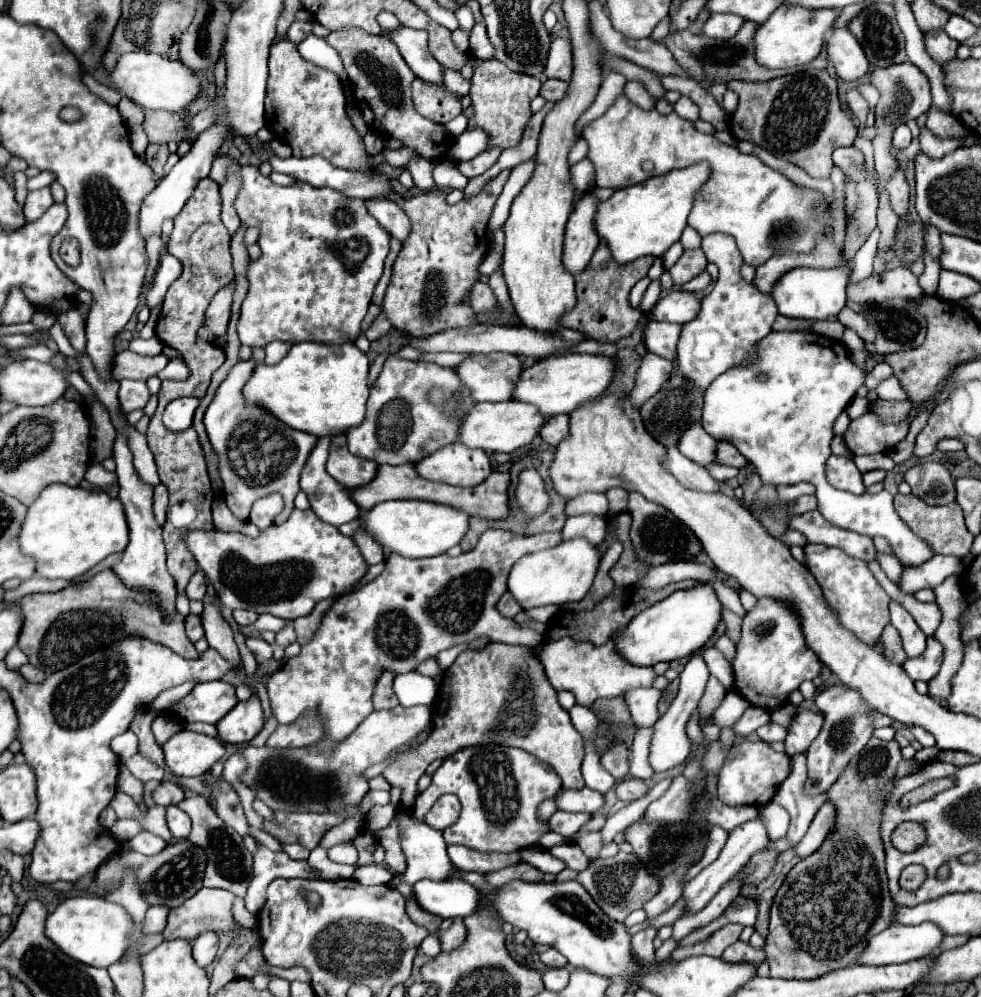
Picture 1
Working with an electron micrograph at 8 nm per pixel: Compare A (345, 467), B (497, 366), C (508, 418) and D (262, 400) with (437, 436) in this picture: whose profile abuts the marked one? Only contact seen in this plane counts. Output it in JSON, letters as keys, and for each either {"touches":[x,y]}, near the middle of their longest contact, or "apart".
{"A":{"touches":[355,454]},"B":{"touches":[465,385]},"C":{"touches":[463,420]},"D":{"touches":[365,413]}}

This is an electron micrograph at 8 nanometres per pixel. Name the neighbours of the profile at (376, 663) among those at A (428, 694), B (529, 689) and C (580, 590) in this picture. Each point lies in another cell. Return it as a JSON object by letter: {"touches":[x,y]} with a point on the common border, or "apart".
{"A":{"touches":[405,672]},"B":{"touches":[513,644]},"C":{"touches":[525,555]}}

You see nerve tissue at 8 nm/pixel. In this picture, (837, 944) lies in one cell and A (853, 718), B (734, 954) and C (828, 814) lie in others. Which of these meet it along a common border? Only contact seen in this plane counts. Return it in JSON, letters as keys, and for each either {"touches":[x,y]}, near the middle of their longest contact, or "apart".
{"A":{"touches":[849,761]},"B":{"touches":[765,954]},"C":{"touches":[830,831]}}

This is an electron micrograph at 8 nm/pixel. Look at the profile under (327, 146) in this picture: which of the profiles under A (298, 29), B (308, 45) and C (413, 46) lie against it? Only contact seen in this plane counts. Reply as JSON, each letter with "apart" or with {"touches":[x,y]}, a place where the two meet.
{"A":{"touches":[291,41]},"B":{"touches":[320,67]},"C":"apart"}

